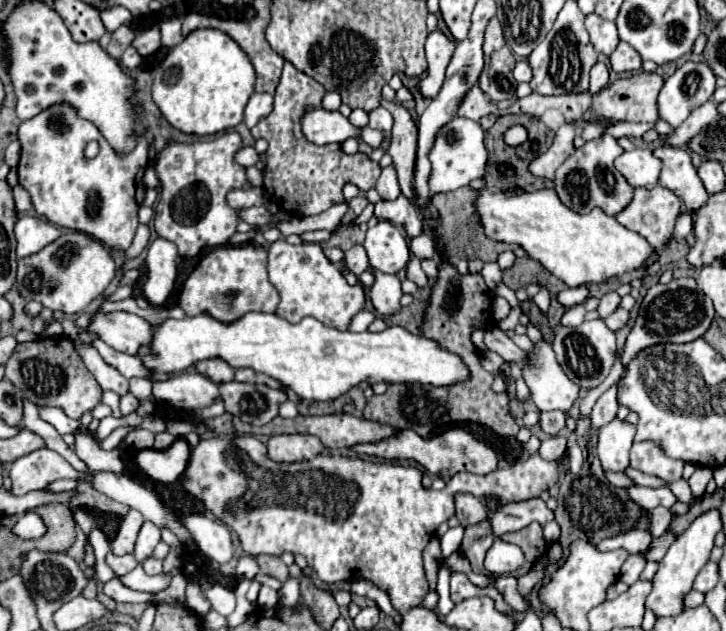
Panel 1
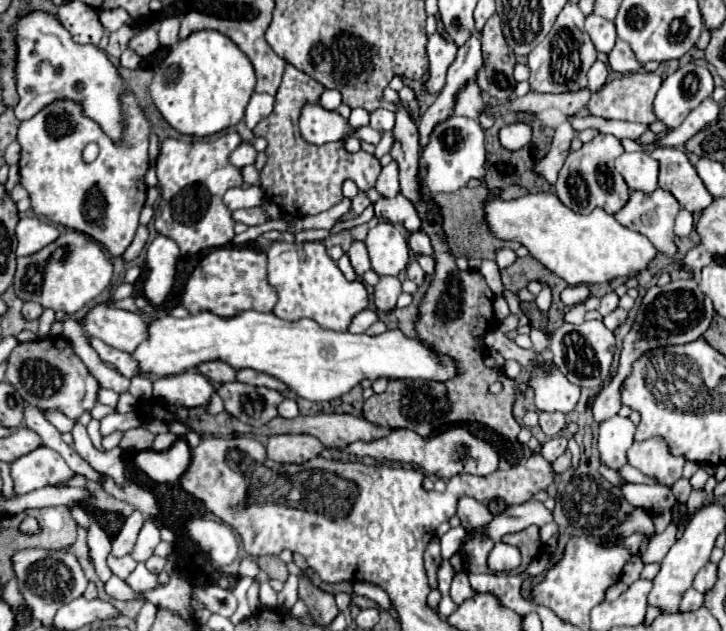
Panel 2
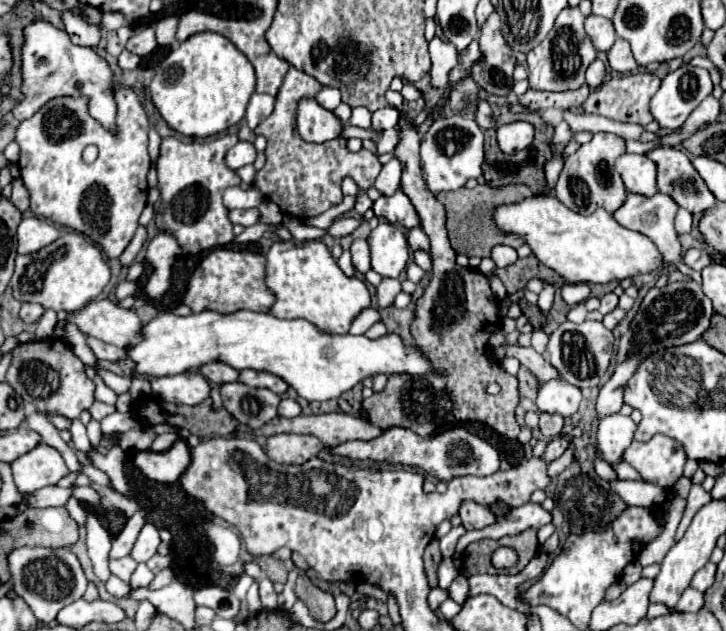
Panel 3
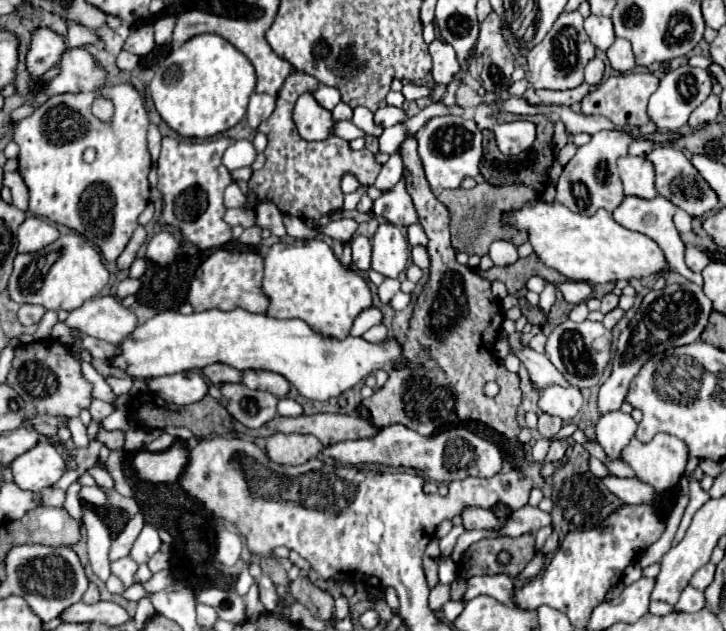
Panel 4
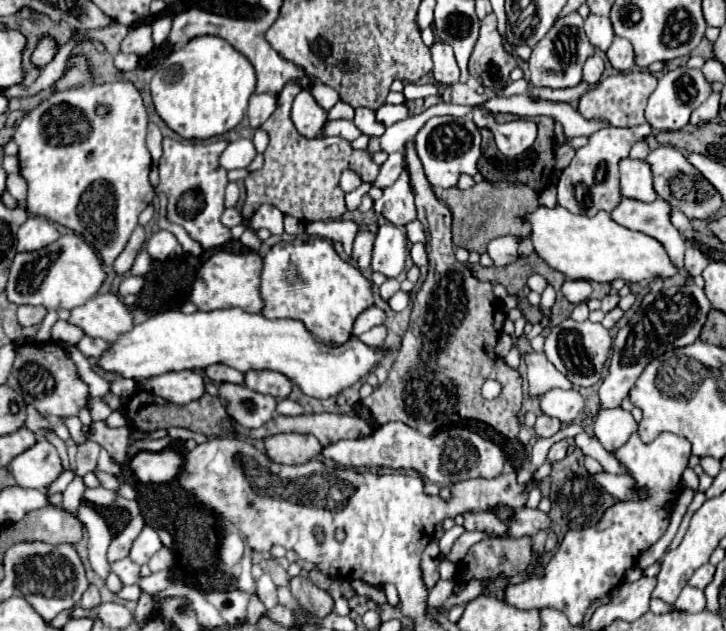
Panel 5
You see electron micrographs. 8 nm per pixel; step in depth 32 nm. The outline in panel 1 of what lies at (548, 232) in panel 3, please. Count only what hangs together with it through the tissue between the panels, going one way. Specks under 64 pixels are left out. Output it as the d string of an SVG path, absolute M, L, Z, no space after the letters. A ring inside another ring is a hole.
M484 188L476 204L488 238L522 246L530 258L538 260L568 286L606 282L608 278L642 268L654 254L646 238L620 226L614 216L604 214L600 208L584 216L576 214L560 202L554 190L506 196L504 192L492 194Z

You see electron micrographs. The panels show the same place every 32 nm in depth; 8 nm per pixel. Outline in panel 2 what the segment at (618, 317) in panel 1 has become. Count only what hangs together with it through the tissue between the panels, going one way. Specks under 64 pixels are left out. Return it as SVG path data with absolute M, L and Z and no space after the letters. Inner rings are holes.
M616 308L616 310L614 310L614 312L610 312L608 316L604 316L604 326L606 326L608 330L616 330L616 328L626 320L626 316L628 316L628 312L626 312L626 310Z

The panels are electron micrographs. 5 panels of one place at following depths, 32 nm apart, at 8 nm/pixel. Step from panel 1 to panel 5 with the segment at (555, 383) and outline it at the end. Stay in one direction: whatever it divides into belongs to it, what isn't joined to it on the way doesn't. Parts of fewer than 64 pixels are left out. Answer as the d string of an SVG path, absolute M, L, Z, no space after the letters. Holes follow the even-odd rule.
M552 390L540 398L540 408L544 414L558 418L562 424L572 424L580 410L584 408L584 400L580 392L574 390Z

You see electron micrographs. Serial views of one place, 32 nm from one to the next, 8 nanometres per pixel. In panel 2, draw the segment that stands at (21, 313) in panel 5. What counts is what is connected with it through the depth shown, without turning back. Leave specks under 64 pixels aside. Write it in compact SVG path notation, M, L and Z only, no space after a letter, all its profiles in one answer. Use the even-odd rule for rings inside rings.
M26 302L26 304L22 306L22 316L24 316L28 322L38 320L40 314L42 314L42 306L36 304L36 302Z

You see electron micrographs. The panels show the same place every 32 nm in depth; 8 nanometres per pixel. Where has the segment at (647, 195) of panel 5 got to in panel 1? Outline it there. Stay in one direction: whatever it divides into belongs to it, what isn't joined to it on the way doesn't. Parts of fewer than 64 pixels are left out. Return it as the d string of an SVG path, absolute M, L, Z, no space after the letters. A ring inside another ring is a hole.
M636 148L632 152L624 152L614 162L616 170L628 180L632 188L652 188L658 184L658 174L662 162L652 156L648 148Z

